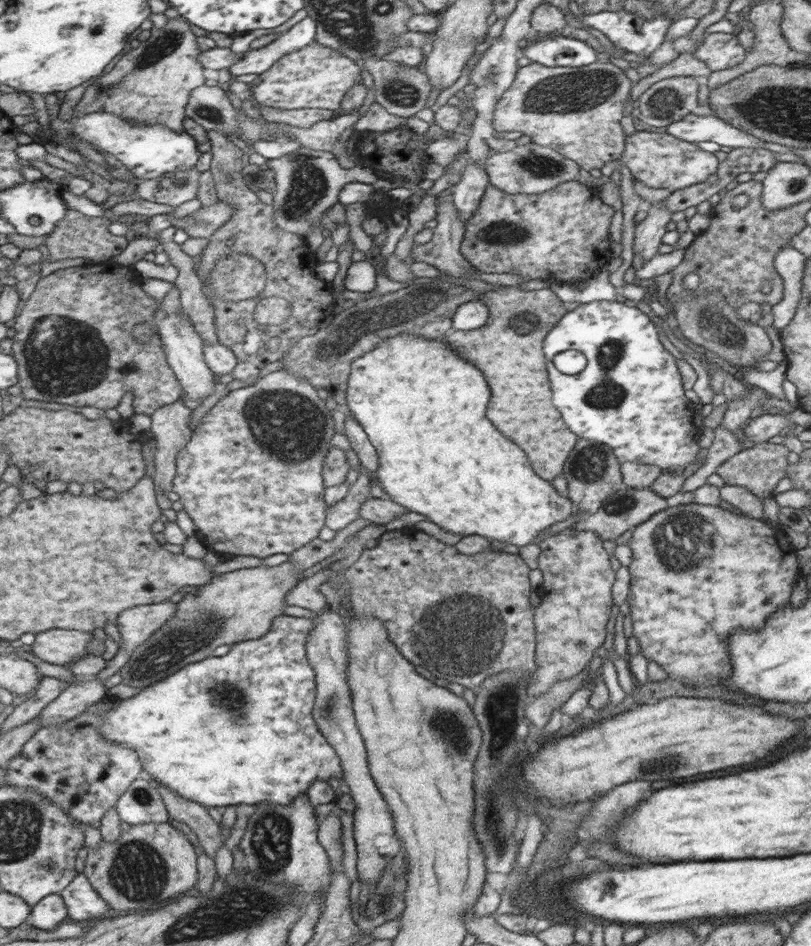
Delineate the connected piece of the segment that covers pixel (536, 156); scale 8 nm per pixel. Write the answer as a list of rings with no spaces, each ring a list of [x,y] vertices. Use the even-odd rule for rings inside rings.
[[[532,143],[516,146],[508,152],[492,152],[484,167],[491,185],[512,195],[542,194],[558,184],[574,181],[580,174],[580,165],[575,160],[560,155],[560,152],[552,148]]]

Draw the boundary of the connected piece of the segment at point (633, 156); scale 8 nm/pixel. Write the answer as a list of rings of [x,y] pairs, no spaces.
[[[635,130],[625,137],[621,160],[630,169],[635,180],[640,180],[650,188],[666,188],[673,191],[705,182],[710,174],[717,173],[720,163],[715,154],[704,152],[696,144],[683,142],[668,133],[645,130]]]

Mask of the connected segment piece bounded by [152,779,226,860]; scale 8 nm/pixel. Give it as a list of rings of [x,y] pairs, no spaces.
[[[152,780],[160,792],[160,796],[167,808],[170,818],[184,823],[194,831],[200,841],[203,851],[213,860],[218,849],[226,837],[226,832],[209,815],[208,808],[204,805],[182,797],[176,791]]]

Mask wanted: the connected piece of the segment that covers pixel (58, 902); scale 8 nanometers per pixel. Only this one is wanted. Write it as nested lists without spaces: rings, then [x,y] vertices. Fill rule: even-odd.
[[[60,894],[48,895],[35,905],[31,905],[31,908],[27,923],[42,930],[50,930],[58,926],[60,922],[66,920],[66,916],[71,914]]]

